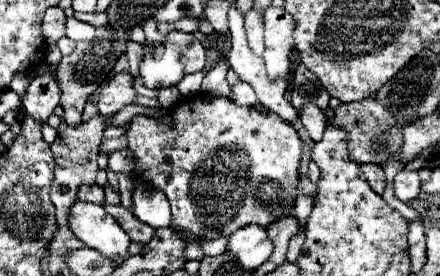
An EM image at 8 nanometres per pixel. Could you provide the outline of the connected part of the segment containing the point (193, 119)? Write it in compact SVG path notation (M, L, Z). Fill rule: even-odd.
M208 95L184 99L174 107L172 115L172 123L160 123L146 115L134 115L124 137L128 139L128 149L136 159L136 167L132 171L136 181L152 185L168 197L172 205L170 229L174 233L196 239L218 239L222 235L230 237L244 225L268 227L270 223L290 215L298 197L298 169L302 155L302 141L290 123L282 121L274 113L240 107L228 97Z

